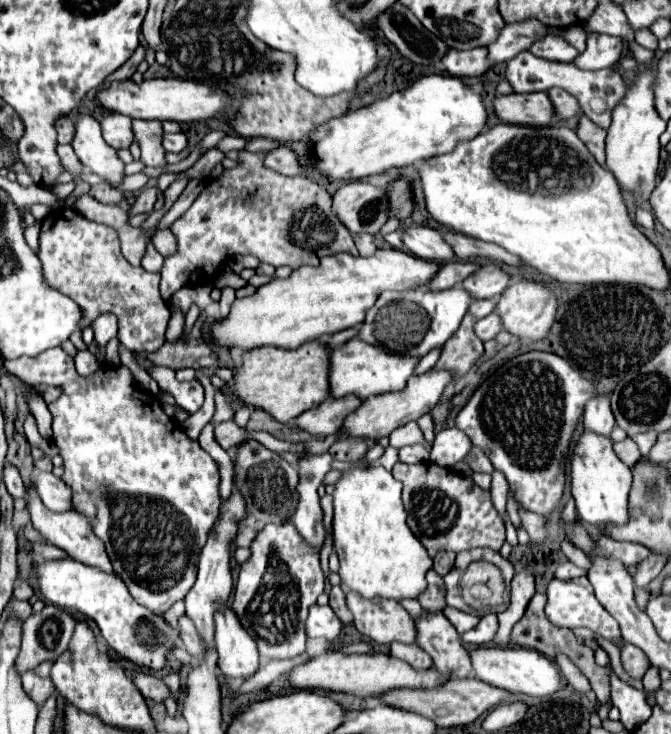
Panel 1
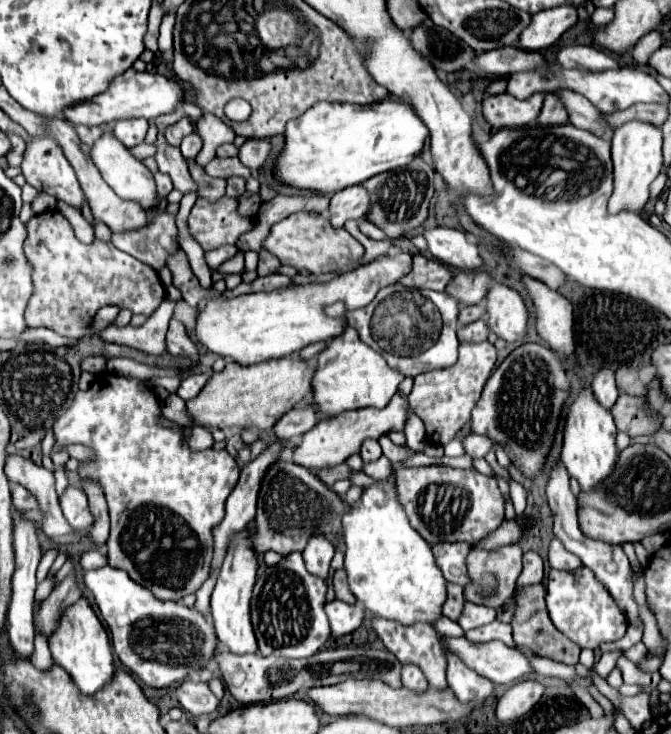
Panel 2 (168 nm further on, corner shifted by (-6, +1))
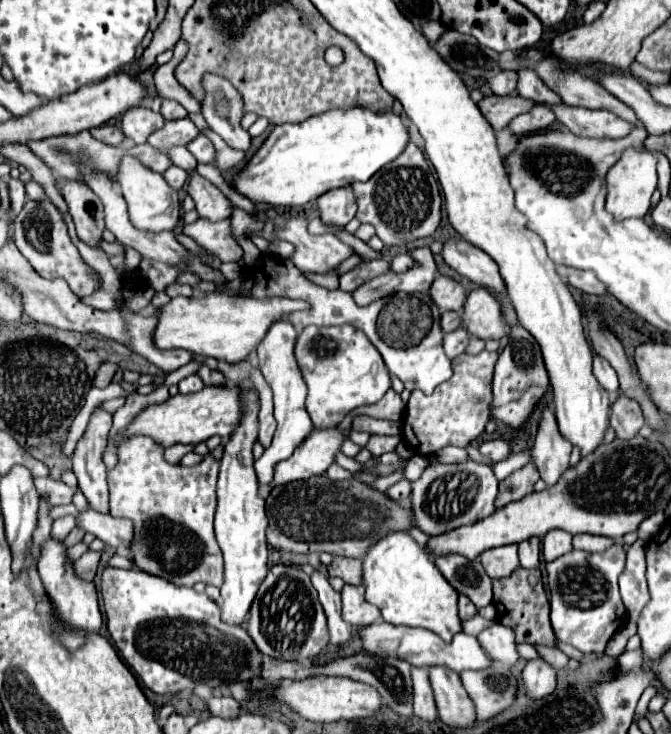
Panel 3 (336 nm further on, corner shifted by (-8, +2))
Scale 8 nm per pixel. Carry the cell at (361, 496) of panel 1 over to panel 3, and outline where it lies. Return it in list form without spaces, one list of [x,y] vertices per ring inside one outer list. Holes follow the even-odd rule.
[[[394,530],[380,538],[362,558],[362,584],[366,588],[366,600],[382,612],[384,622],[390,624],[404,624],[404,626],[420,626],[428,628],[434,634],[438,634],[442,640],[450,642],[456,632],[460,632],[460,618],[458,618],[458,592],[452,590],[452,586],[442,578],[440,570],[436,570],[436,564],[430,560],[428,552],[418,546],[418,542],[406,534],[404,530]]]

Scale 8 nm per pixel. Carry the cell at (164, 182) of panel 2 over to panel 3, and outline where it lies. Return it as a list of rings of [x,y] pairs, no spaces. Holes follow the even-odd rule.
[[[170,166],[162,176],[164,176],[164,180],[170,184],[170,188],[180,190],[180,188],[184,186],[186,178],[188,178],[188,172],[182,170],[182,168],[178,168],[178,166]]]

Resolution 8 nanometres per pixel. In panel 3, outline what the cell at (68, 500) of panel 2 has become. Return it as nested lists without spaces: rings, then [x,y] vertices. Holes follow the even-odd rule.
[[[88,508],[88,510],[78,512],[76,524],[84,532],[90,532],[96,538],[100,538],[106,546],[112,546],[112,548],[130,546],[132,522],[124,518],[114,518],[110,514],[102,514],[102,512],[96,512],[94,508]]]

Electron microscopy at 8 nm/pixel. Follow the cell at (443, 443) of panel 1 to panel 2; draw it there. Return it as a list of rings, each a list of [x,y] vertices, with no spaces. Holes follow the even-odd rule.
[[[476,433],[464,437],[462,441],[464,441],[466,453],[468,453],[470,457],[484,457],[484,455],[492,449],[492,445],[494,445],[492,439],[488,439],[486,435],[476,435]]]

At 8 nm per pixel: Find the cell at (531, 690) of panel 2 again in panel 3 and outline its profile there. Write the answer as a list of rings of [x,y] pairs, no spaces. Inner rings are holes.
[[[542,660],[528,662],[522,670],[522,688],[524,694],[532,700],[552,694],[556,688],[556,670]]]

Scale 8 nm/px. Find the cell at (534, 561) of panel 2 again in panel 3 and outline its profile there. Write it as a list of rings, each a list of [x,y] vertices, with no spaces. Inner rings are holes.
[[[530,538],[518,544],[520,546],[520,566],[532,570],[540,566],[540,538]]]

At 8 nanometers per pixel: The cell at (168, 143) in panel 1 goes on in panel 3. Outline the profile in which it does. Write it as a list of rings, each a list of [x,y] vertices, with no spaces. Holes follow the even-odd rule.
[[[200,134],[198,138],[194,138],[190,144],[188,144],[188,150],[192,152],[192,156],[198,160],[198,162],[204,162],[204,164],[210,164],[214,162],[214,146],[212,142]]]

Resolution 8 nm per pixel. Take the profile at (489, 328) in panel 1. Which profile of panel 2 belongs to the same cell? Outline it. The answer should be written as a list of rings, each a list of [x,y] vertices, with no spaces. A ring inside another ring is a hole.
[[[482,319],[458,329],[458,341],[470,341],[470,343],[480,343],[480,341],[486,341],[488,339],[488,333],[486,331],[486,323],[482,323]]]

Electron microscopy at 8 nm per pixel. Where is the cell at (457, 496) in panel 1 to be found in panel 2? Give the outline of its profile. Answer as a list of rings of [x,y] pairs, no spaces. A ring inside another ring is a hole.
[[[446,465],[398,469],[398,499],[404,505],[410,525],[430,545],[442,541],[476,543],[504,521],[504,497],[494,479],[472,469],[454,469]]]

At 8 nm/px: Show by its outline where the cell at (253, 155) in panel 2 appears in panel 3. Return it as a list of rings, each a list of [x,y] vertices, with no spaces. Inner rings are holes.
[[[206,74],[204,76],[206,98],[202,102],[202,116],[208,126],[222,136],[222,140],[234,150],[250,150],[250,134],[240,128],[242,118],[242,98],[232,88],[232,84],[220,76]]]

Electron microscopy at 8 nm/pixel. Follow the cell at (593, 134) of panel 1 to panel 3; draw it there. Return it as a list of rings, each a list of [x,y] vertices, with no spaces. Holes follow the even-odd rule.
[[[520,68],[518,70],[518,94],[522,94],[524,98],[530,98],[530,100],[534,100],[534,102],[538,102],[538,104],[562,104],[562,98],[556,94],[556,92],[552,92],[538,76],[536,76],[536,72],[534,70],[530,70],[530,68]]]

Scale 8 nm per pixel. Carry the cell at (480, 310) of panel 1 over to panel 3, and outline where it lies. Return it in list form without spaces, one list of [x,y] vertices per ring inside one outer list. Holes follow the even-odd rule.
[[[444,312],[440,324],[442,324],[444,332],[452,332],[452,330],[460,328],[462,326],[462,312]]]

